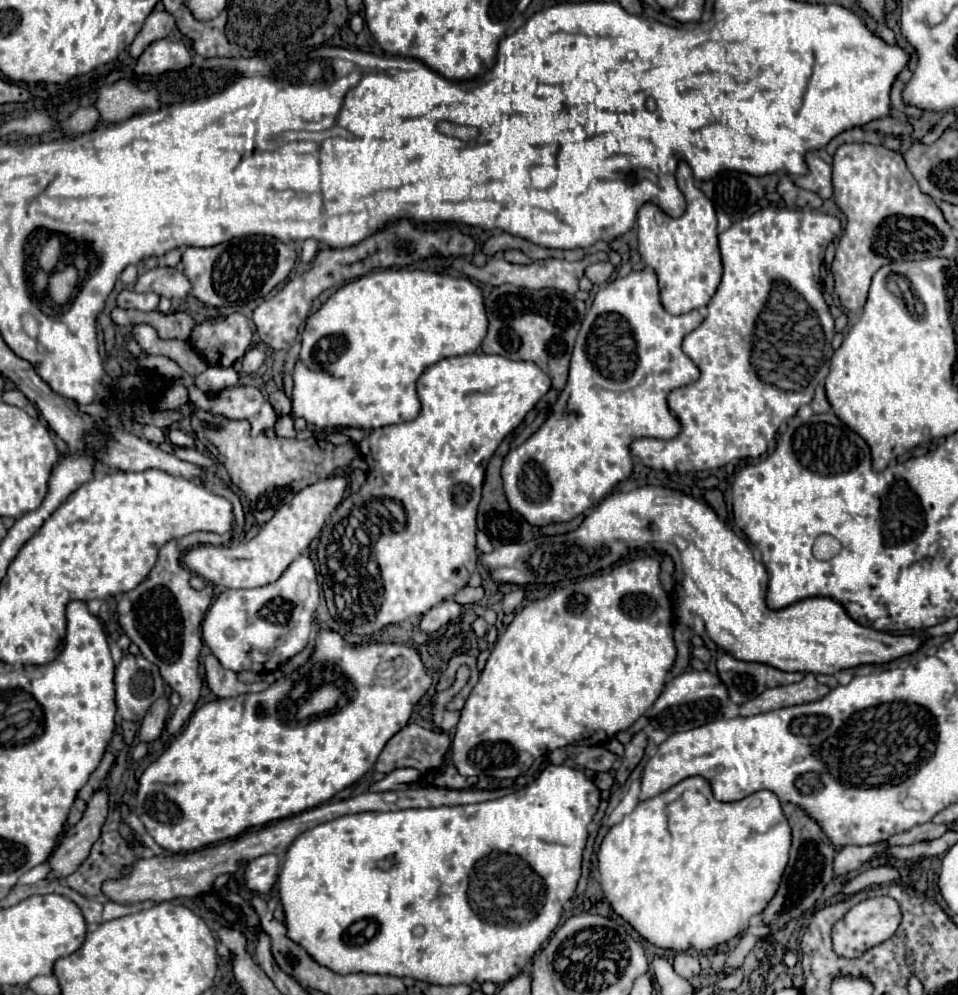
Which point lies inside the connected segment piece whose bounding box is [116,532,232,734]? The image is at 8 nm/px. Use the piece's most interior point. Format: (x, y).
(162, 615)

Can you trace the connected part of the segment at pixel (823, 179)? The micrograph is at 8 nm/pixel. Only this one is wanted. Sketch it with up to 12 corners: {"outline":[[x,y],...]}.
{"outline":[[816,152],[794,184],[832,198],[832,168]]}

